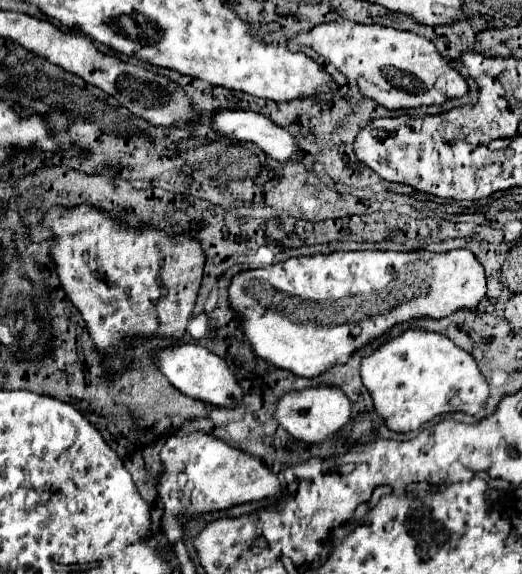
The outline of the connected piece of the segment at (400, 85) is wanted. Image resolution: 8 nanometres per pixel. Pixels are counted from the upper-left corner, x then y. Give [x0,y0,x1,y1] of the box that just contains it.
[293,20,469,110]

